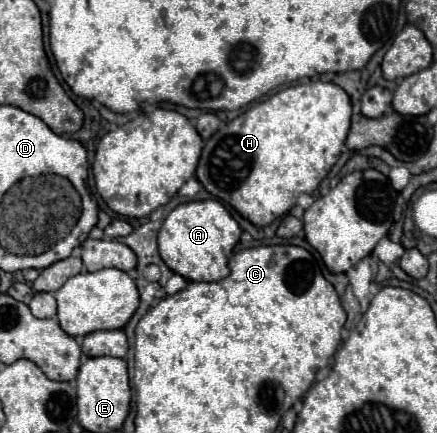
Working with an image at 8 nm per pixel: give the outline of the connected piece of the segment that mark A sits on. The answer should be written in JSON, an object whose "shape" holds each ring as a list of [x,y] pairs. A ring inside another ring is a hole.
{"shape":[[[193,200],[179,204],[163,220],[159,230],[159,254],[163,262],[177,274],[195,282],[217,282],[227,278],[227,260],[241,236],[241,226],[231,212],[217,200]]]}

